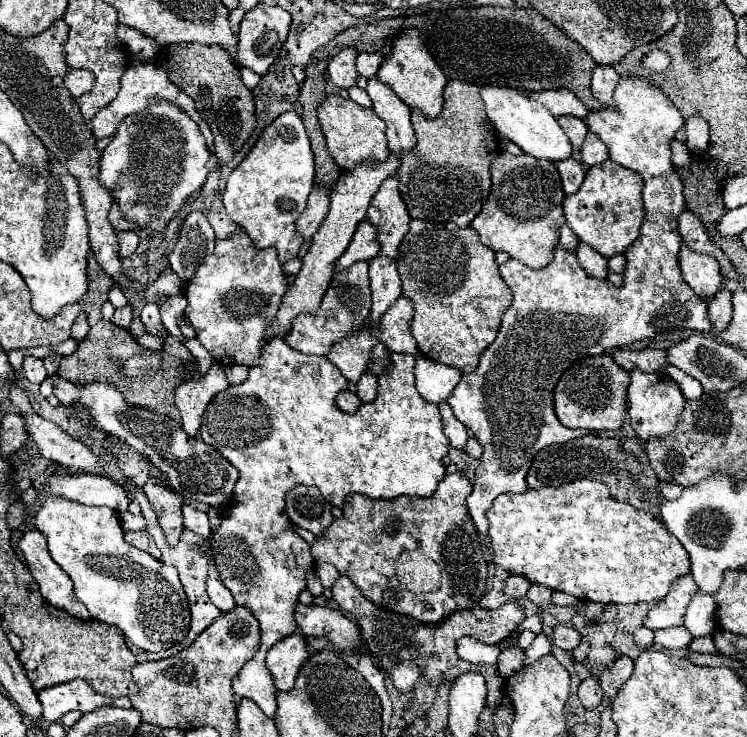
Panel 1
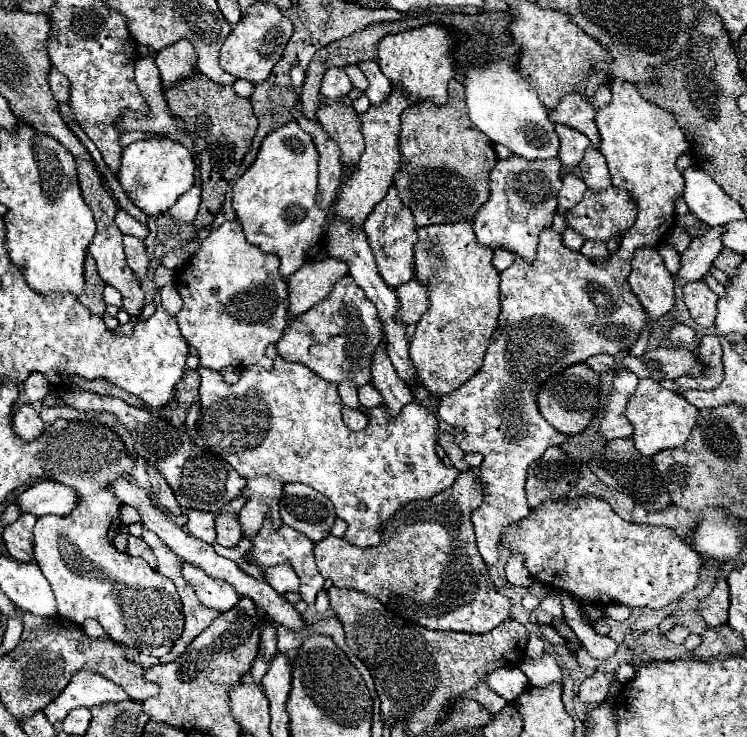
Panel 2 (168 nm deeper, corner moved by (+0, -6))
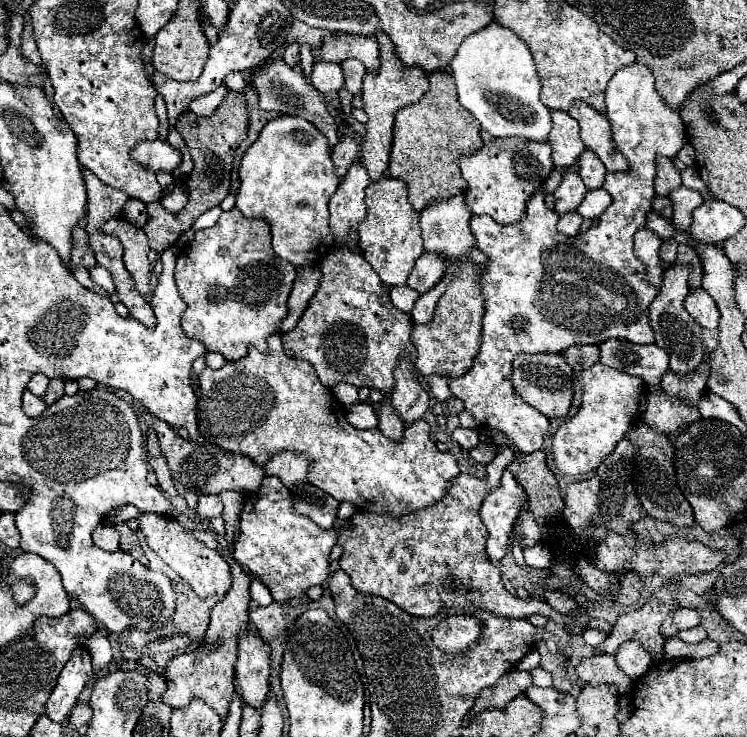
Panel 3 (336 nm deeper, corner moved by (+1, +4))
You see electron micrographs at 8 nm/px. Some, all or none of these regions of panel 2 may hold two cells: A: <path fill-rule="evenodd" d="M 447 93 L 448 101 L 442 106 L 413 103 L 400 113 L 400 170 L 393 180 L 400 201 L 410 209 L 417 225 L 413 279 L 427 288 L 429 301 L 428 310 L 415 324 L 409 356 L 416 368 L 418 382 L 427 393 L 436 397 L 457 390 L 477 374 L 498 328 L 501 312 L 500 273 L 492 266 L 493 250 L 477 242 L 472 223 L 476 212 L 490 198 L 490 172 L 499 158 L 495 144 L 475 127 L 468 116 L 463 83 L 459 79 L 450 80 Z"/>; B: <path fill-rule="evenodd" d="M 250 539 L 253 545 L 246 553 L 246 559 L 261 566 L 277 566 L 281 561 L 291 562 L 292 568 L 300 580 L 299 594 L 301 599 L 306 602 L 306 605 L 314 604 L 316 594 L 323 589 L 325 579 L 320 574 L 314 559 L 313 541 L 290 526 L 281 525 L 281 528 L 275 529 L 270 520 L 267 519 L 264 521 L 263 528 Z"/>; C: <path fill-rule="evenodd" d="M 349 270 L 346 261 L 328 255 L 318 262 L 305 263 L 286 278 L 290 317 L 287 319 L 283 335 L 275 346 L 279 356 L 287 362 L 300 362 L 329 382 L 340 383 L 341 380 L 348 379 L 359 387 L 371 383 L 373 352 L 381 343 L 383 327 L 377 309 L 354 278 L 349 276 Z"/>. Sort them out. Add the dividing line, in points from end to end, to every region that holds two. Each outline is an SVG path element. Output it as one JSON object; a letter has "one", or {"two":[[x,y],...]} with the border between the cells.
{"A":{"two":[[471,222],[464,220],[417,227]]},"B":"one","C":{"two":[[348,275],[344,275],[322,299],[298,315],[290,317]]}}

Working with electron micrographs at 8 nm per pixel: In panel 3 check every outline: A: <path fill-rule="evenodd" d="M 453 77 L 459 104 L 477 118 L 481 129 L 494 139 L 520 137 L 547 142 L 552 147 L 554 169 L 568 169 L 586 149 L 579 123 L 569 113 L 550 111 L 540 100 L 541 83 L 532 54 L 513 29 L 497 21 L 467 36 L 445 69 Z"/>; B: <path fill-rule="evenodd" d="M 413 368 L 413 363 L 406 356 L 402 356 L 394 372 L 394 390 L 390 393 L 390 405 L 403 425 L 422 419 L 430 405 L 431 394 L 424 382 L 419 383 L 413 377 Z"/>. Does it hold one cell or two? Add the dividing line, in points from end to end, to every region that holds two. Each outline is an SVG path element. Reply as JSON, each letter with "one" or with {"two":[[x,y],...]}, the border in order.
{"A":{"two":[[551,111],[549,115],[551,126],[548,131],[548,140]]},"B":"one"}

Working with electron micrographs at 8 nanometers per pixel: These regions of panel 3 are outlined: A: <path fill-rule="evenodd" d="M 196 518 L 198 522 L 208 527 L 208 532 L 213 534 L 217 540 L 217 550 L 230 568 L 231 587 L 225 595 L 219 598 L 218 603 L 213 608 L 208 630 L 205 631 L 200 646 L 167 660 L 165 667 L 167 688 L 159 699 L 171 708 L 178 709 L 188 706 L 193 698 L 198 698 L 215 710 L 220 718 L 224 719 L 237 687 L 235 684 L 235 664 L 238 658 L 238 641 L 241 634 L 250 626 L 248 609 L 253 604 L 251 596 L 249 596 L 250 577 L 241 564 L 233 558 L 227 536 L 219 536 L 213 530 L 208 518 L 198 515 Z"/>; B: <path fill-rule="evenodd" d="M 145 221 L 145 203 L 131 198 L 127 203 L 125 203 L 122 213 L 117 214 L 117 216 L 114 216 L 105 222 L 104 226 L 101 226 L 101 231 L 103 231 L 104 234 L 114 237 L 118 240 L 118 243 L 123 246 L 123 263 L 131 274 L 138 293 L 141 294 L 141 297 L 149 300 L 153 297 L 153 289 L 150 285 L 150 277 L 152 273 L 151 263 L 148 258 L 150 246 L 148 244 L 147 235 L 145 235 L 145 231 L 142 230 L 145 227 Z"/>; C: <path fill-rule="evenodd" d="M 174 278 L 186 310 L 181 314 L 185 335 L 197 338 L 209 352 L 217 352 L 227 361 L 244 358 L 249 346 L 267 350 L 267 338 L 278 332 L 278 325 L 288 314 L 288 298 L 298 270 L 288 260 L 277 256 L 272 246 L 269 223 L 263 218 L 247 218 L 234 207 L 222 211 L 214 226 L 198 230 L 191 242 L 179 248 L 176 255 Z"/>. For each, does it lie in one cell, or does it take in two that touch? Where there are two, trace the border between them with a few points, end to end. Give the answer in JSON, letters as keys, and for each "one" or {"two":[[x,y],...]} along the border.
{"A":"one","B":{"two":[[122,212],[134,225],[141,229]]},"C":"one"}

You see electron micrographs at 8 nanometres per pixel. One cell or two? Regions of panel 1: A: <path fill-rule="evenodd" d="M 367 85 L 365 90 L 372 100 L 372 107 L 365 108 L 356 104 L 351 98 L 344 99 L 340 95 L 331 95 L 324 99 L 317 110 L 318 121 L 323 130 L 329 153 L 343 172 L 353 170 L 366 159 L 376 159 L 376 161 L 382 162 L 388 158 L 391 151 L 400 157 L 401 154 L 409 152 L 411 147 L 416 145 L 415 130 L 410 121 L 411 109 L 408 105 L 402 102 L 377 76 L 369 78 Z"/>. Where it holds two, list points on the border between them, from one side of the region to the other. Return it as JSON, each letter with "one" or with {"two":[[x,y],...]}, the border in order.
{"A":{"two":[[372,107],[373,111],[385,123],[387,148],[390,151]]}}

